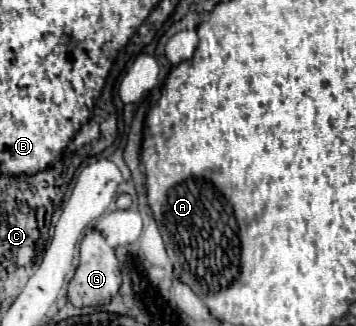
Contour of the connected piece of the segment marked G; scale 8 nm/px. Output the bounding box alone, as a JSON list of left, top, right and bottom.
[68,228,120,308]

